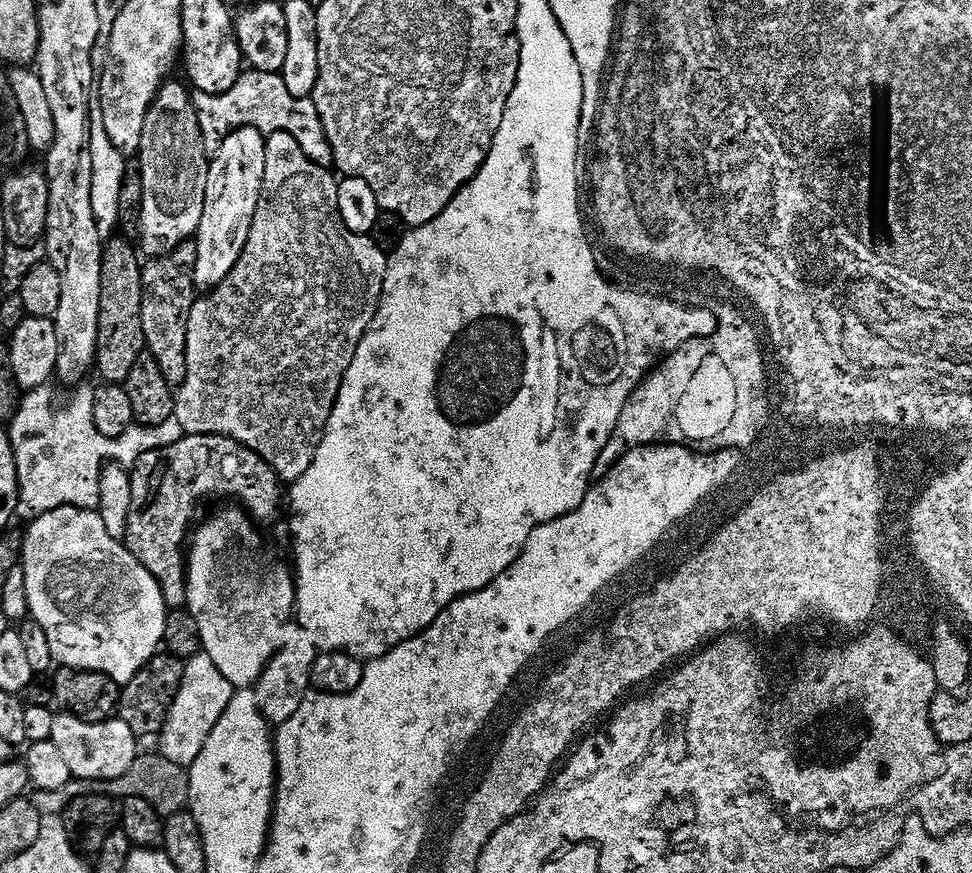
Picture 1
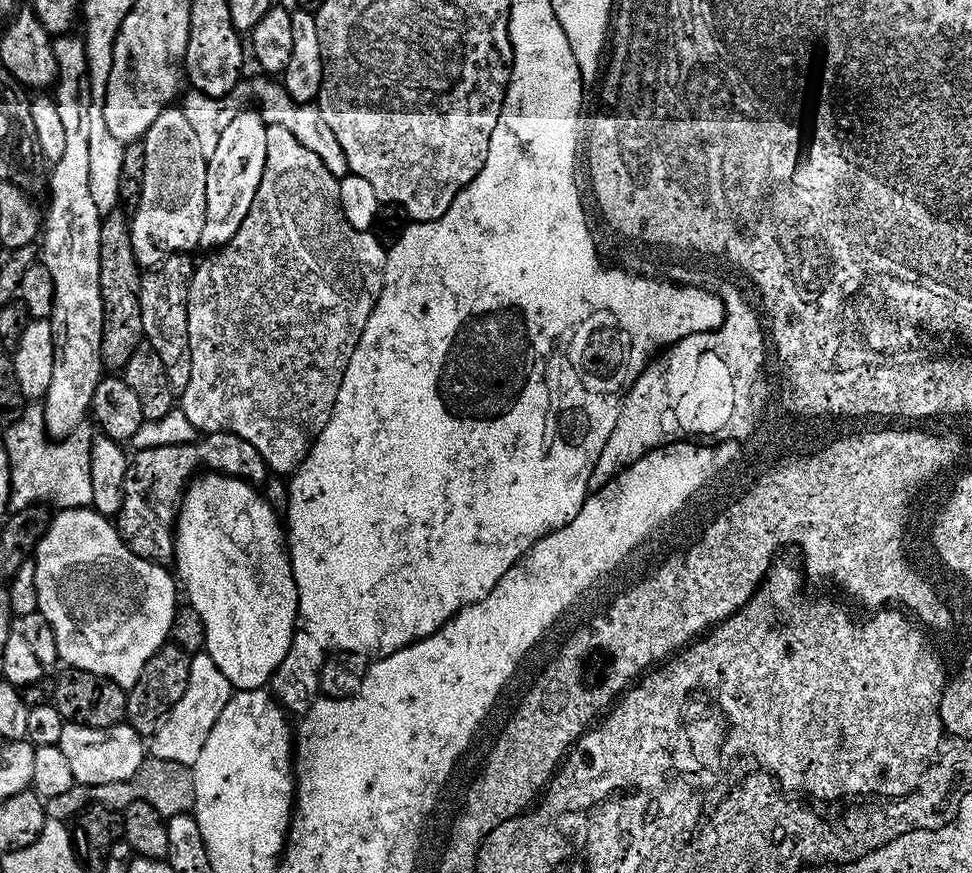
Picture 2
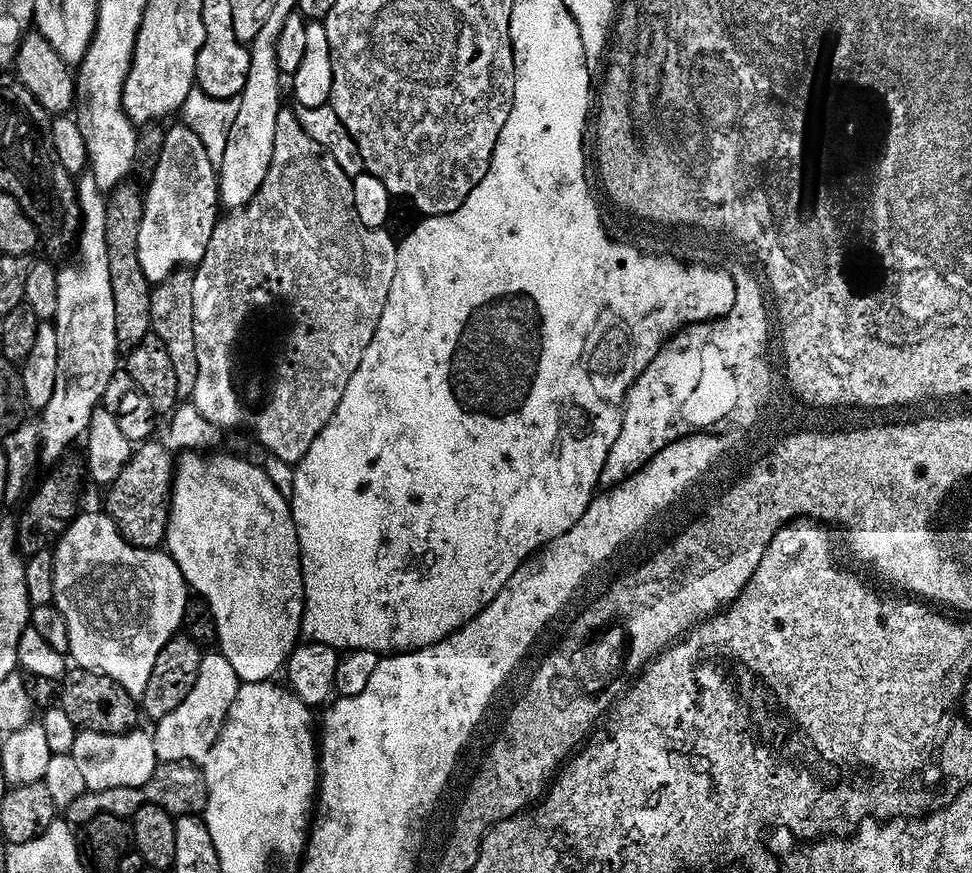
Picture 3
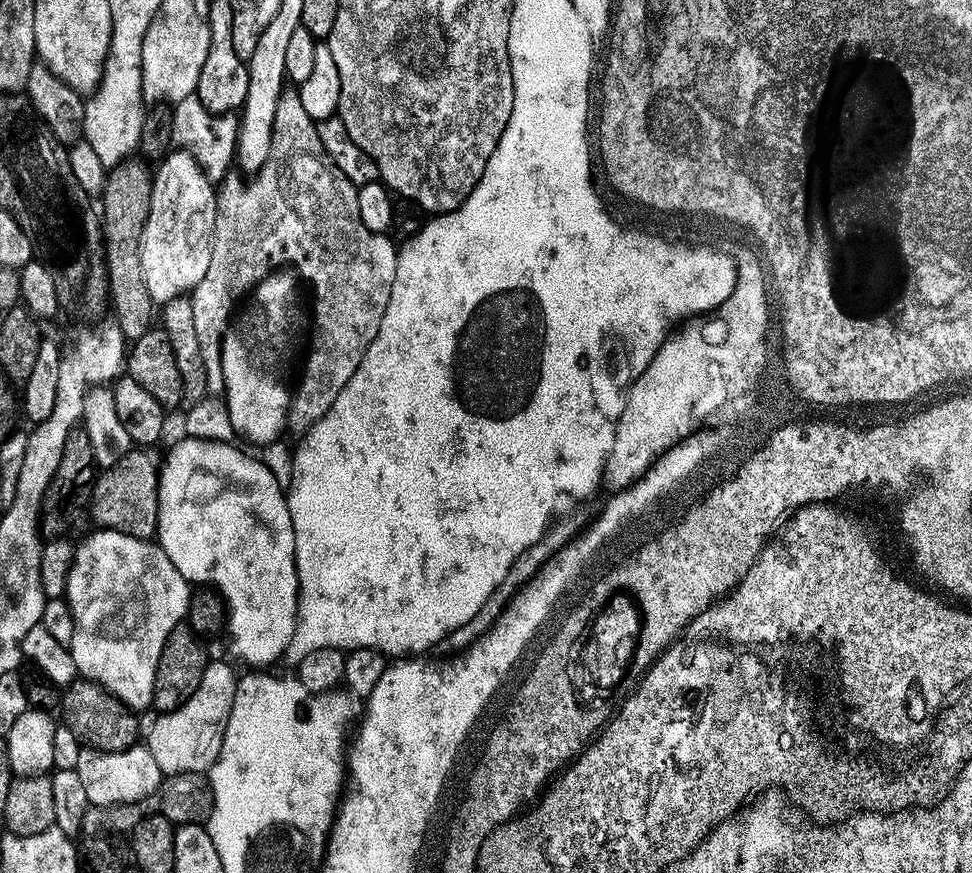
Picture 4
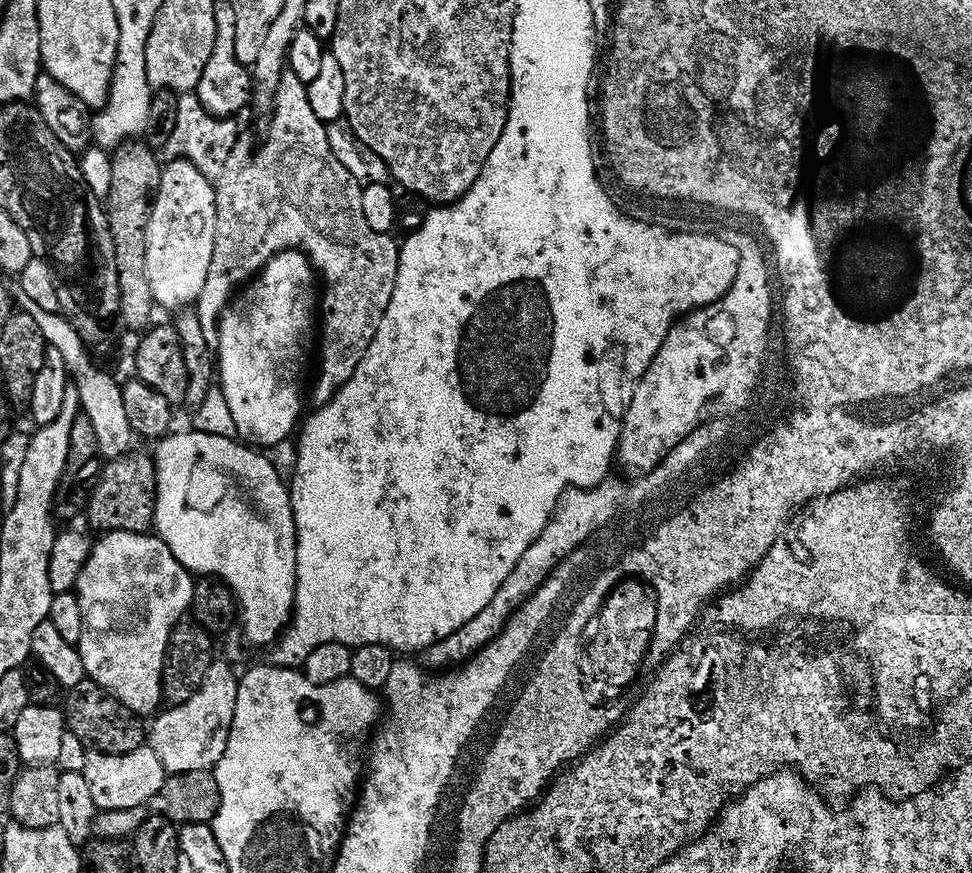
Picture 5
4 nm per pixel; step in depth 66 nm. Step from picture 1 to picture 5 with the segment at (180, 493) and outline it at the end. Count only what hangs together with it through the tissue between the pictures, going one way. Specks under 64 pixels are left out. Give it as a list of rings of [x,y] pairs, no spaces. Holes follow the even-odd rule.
[[[133,451],[129,455],[118,457],[117,460],[103,465],[100,479],[96,481],[92,497],[86,509],[86,517],[97,528],[97,533],[138,532],[148,534],[153,531],[156,523],[156,461],[151,455]]]

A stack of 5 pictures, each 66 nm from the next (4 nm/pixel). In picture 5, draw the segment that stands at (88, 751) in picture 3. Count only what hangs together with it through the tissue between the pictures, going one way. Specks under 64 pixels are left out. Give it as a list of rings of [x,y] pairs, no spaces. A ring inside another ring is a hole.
[[[150,746],[139,748],[125,756],[103,756],[97,752],[88,752],[83,776],[100,812],[143,808],[163,790],[166,779],[162,762]]]

